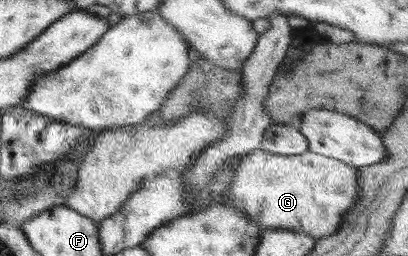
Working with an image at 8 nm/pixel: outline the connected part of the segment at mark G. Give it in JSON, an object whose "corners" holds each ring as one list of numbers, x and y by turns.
{"corners":[[259,148,241,155,241,162,233,174,233,180,223,192,221,203,233,206,243,211,251,221,257,221,261,229,289,229,303,232,314,239,319,239,329,234,335,234,343,224,347,210,360,200,358,167,349,165,341,160,332,159,315,152,307,151,297,155,278,155]]}

